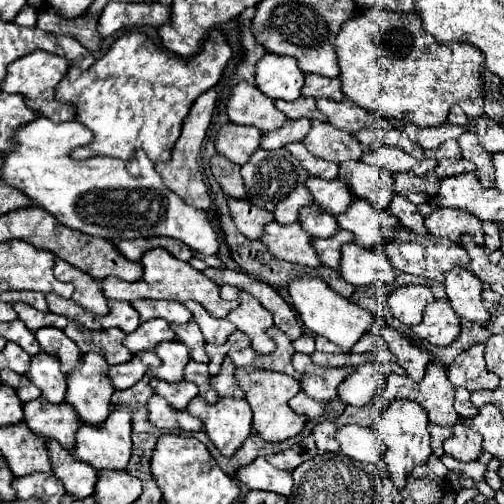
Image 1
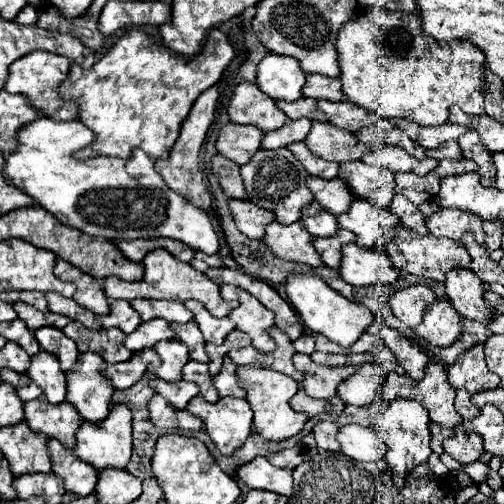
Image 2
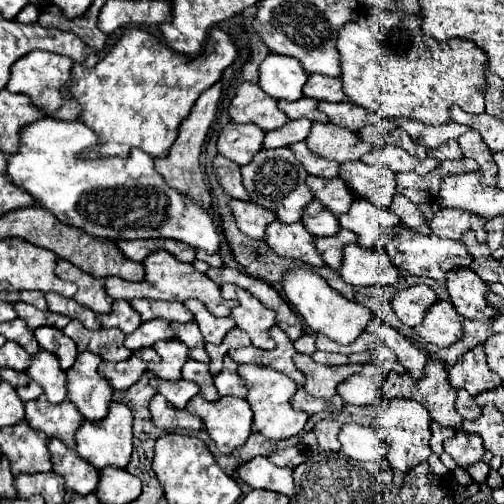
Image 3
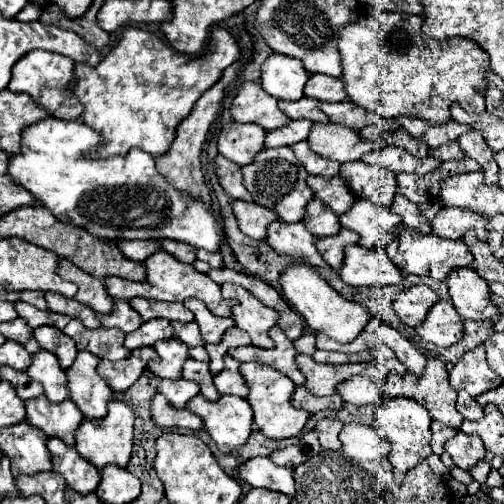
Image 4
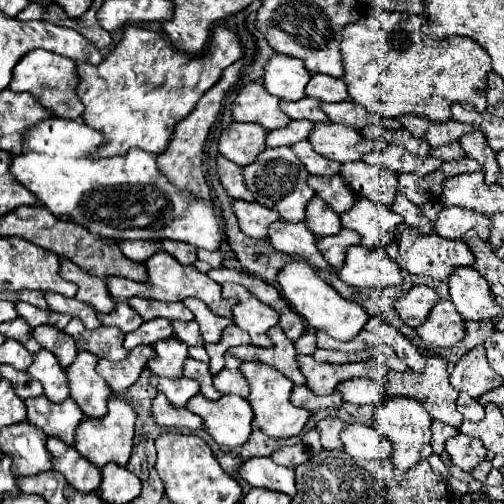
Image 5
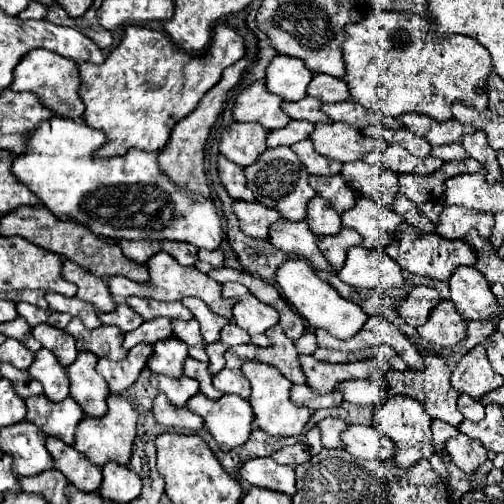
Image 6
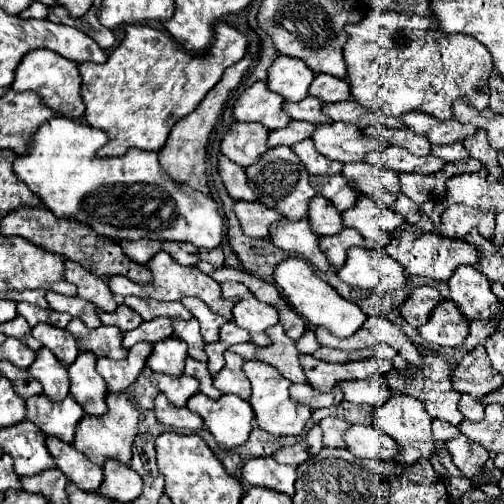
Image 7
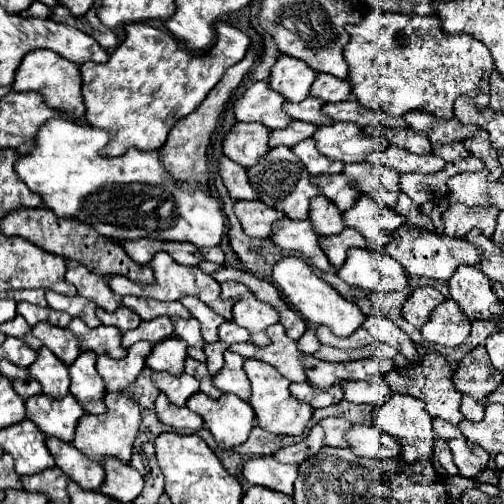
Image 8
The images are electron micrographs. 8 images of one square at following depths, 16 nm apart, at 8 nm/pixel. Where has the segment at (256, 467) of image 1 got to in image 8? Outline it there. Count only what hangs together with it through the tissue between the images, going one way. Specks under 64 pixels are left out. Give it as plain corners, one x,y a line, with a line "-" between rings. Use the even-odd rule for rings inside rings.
272,456
252,458
242,468
244,478
254,486
264,486
282,494
294,494
294,480
296,480
296,466
280,464

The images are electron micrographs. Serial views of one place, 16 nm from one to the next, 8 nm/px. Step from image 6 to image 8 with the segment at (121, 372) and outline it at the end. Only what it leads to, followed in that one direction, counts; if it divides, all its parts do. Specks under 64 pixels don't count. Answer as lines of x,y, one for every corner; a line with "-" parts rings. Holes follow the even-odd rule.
136,342
132,348
128,348
128,356
122,360
114,360
110,356
100,356
96,370
104,378
106,388
114,392
126,390
144,368
146,356
152,352
152,344
148,342

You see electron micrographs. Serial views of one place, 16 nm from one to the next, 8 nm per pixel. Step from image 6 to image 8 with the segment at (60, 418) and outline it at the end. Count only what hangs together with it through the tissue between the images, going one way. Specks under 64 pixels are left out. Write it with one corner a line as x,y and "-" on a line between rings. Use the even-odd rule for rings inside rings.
38,394
26,400
26,418
32,420
46,436
56,436
64,442
74,440
74,430
84,416
84,408
76,402
72,394
62,400
54,400
46,394

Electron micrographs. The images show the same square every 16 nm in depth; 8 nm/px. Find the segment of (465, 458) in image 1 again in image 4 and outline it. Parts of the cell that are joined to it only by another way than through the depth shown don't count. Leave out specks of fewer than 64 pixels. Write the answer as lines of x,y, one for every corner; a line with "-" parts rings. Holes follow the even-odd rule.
458,430
458,434
454,438
450,438
450,440
444,442
444,450
452,456
452,460
456,462
456,466
460,466
462,470
472,468
486,454
484,444
482,444
480,438
468,436
468,434
460,432
460,430

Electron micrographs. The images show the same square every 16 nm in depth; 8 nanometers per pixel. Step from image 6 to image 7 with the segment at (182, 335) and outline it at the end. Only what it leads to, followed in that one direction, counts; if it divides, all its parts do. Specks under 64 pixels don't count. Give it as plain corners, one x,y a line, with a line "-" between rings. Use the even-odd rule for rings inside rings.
196,318
192,320
172,320
174,326
174,336
178,336
180,340
184,340
188,344
188,354
194,360
206,362
208,356
204,352
204,338
200,334
200,324

